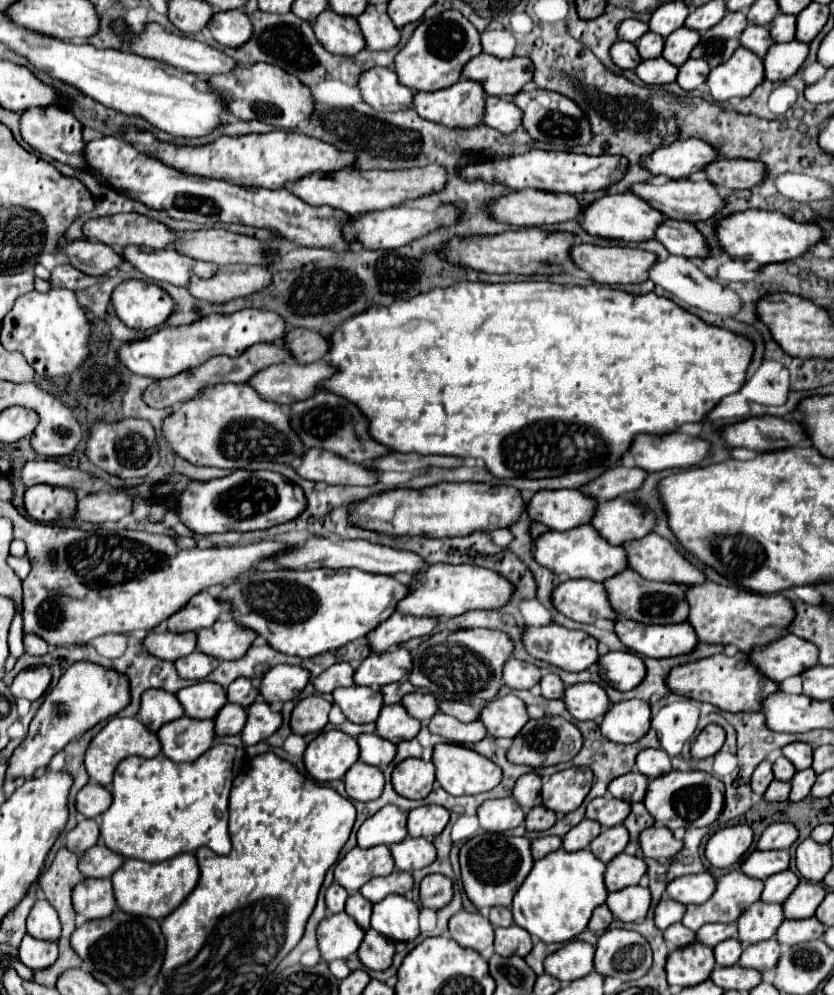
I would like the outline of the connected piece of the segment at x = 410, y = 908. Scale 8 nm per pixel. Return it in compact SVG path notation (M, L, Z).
M389 894L373 906L371 928L393 942L409 942L419 936L419 906L399 894Z

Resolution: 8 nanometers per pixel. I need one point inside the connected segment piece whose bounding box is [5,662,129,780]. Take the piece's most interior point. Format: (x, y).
(86, 694)

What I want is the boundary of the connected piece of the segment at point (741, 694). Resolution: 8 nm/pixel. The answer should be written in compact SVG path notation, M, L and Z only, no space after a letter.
M739 652L735 656L715 654L709 658L693 660L681 666L673 666L669 676L665 678L665 684L671 692L685 696L689 700L697 702L709 702L725 712L745 712L745 710L759 710L761 700L777 690L777 684L773 680L767 680L757 672L757 668L749 662L749 658Z

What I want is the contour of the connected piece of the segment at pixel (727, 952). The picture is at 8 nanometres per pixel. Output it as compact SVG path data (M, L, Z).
M737 938L723 940L721 944L717 944L717 946L713 948L717 966L733 966L733 964L737 964L741 952L743 952L743 950L741 950L741 942L739 942Z

